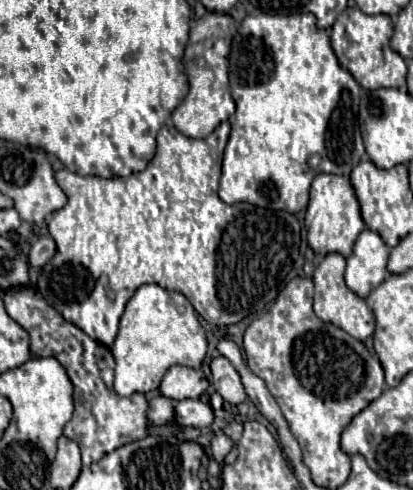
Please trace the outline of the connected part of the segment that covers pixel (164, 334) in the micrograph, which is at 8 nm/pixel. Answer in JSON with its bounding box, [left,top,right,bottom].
[112,284,206,396]

